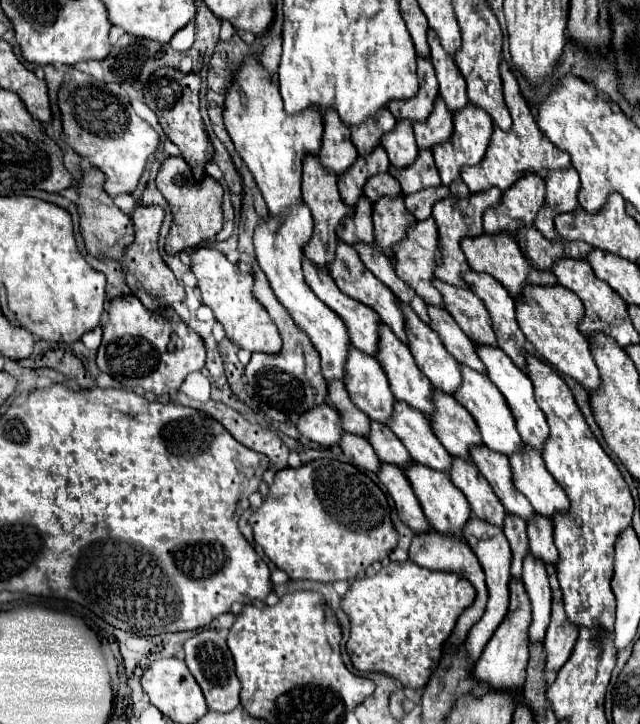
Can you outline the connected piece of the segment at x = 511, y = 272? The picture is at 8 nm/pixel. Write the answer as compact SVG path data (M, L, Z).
M482 233L480 237L464 237L460 241L460 247L466 255L466 261L470 265L470 269L478 271L478 273L488 273L494 279L498 279L512 297L518 297L522 293L524 283L534 283L534 285L556 285L556 277L552 275L552 271L540 271L536 267L532 267L532 263L528 263L528 259L522 255L516 237L508 235L508 233L496 233L496 235L488 235Z

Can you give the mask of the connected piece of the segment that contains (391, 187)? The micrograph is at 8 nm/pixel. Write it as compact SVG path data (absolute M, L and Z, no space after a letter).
M378 173L378 175L372 175L372 179L368 179L364 183L364 195L370 199L370 201L376 201L378 197L382 195L398 195L400 193L400 183L396 183L396 179L392 179L390 173Z

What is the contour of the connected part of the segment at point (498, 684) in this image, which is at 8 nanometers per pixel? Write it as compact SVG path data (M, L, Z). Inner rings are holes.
M522 579L510 581L510 607L504 621L498 625L490 643L484 647L480 659L474 665L476 679L490 685L490 689L514 689L520 691L526 679L526 663L528 663L528 627L532 621L532 609L528 593L524 591Z

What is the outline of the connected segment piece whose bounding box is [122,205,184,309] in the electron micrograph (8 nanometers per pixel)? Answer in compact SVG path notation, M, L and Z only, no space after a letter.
M136 205L130 213L130 219L134 223L134 241L124 249L124 271L126 281L132 277L132 283L128 283L134 291L134 295L150 309L150 303L160 307L170 307L176 301L184 301L184 287L178 283L174 273L168 269L168 265L162 261L158 253L158 231L162 225L164 209L158 205Z

